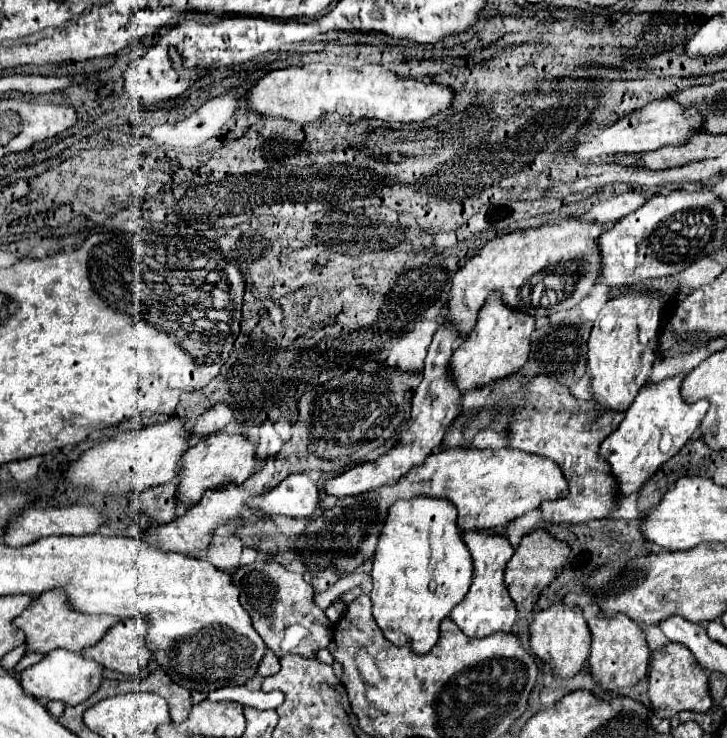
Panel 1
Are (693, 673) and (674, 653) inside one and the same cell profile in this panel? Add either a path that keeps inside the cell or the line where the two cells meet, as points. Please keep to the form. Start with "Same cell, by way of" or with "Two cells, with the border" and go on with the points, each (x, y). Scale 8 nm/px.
Same cell, by way of (685, 660)

